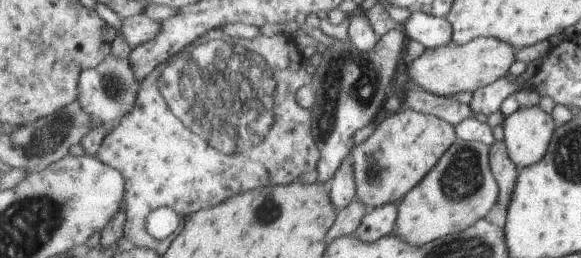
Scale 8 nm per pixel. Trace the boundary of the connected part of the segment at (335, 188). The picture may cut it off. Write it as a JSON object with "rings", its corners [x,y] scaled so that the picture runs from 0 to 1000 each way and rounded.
{"rings":[[[597,609],[568,705],[568,748],[573,791],[589,818],[614,767],[616,729],[609,655],[609,612]]]}

